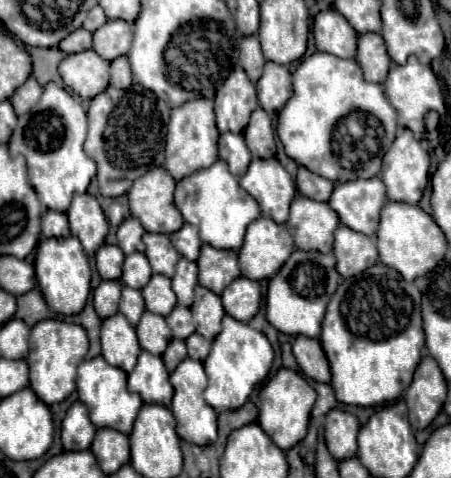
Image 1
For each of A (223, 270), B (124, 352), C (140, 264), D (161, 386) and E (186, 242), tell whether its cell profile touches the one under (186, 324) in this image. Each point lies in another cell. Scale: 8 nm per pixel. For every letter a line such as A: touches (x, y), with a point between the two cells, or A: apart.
A: apart
B: apart
C: apart
D: apart
E: apart

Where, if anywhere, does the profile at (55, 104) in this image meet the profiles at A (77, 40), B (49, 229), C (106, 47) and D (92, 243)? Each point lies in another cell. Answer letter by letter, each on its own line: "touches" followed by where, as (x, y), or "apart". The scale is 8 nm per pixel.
A: apart
B: touches (55, 210)
C: apart
D: touches (73, 196)

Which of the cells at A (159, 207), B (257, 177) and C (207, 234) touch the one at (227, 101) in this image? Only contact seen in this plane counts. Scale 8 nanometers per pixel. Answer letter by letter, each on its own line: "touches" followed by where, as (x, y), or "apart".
A: apart
B: apart
C: apart

